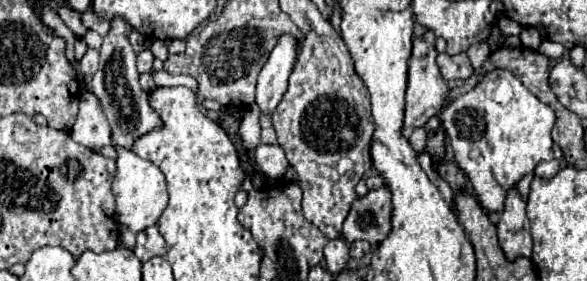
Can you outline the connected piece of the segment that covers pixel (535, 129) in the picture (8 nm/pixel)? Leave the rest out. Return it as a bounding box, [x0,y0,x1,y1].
[440,69,560,211]

